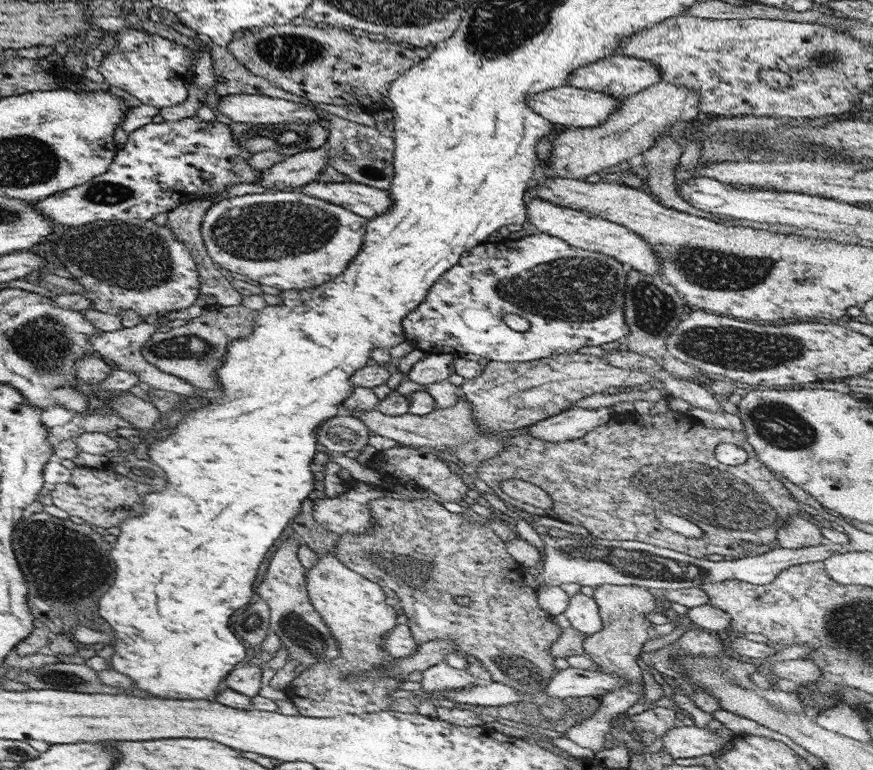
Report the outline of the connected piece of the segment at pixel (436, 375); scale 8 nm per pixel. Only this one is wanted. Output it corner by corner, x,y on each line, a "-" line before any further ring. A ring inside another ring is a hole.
426,354
415,362
406,374
408,380
425,386
445,380
452,372
451,362
457,354

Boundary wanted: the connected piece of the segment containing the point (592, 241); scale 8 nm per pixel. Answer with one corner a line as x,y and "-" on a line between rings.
532,199
529,204
525,205
525,208
527,224
533,224
541,233
560,238
569,246
581,250
607,254
626,268
632,268
637,272
648,274
648,276
661,276
659,274
660,262
658,256
652,251
651,245
647,244
641,236
627,229
626,226
609,222
601,217
587,217
583,215
582,211
557,206
541,199

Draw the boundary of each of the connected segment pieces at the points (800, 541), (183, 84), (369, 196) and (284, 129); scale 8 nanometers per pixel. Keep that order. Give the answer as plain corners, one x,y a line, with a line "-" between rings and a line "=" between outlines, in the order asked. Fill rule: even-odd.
792,514
786,525
776,532
773,546
785,549
803,549
826,544
820,529
803,515
=
137,29
117,32
115,36
116,46
113,46
107,54
103,54
101,65
97,72
104,78
104,82
121,88
137,98
140,104
148,104
163,108
175,106
185,100
187,86
193,78
191,60
195,60
193,53
187,51
181,44
175,44
158,34
=
313,180
299,188
305,196
313,196
319,200
342,206
353,214
364,219
371,219
390,209
387,191
344,180
341,182
323,182
=
321,122
309,124
249,124
231,123
231,134
250,154
261,150
276,150
289,156
325,145
327,126

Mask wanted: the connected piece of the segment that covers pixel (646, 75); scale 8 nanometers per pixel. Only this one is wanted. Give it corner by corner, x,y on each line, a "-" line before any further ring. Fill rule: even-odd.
612,55
581,68
577,67
577,70
574,70
573,74
570,74
570,77
566,80
566,85
602,92
615,98
624,98
659,81
660,72
655,70
655,66
651,62
629,58
629,56

